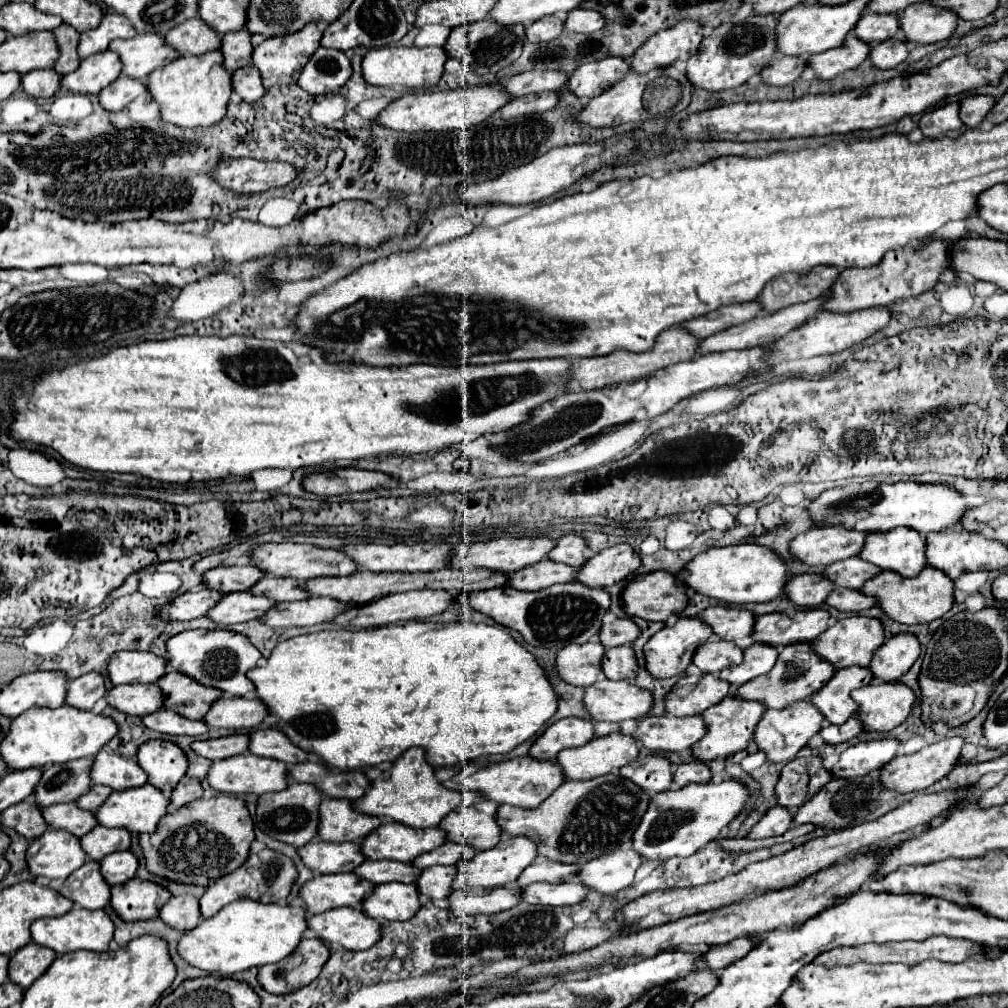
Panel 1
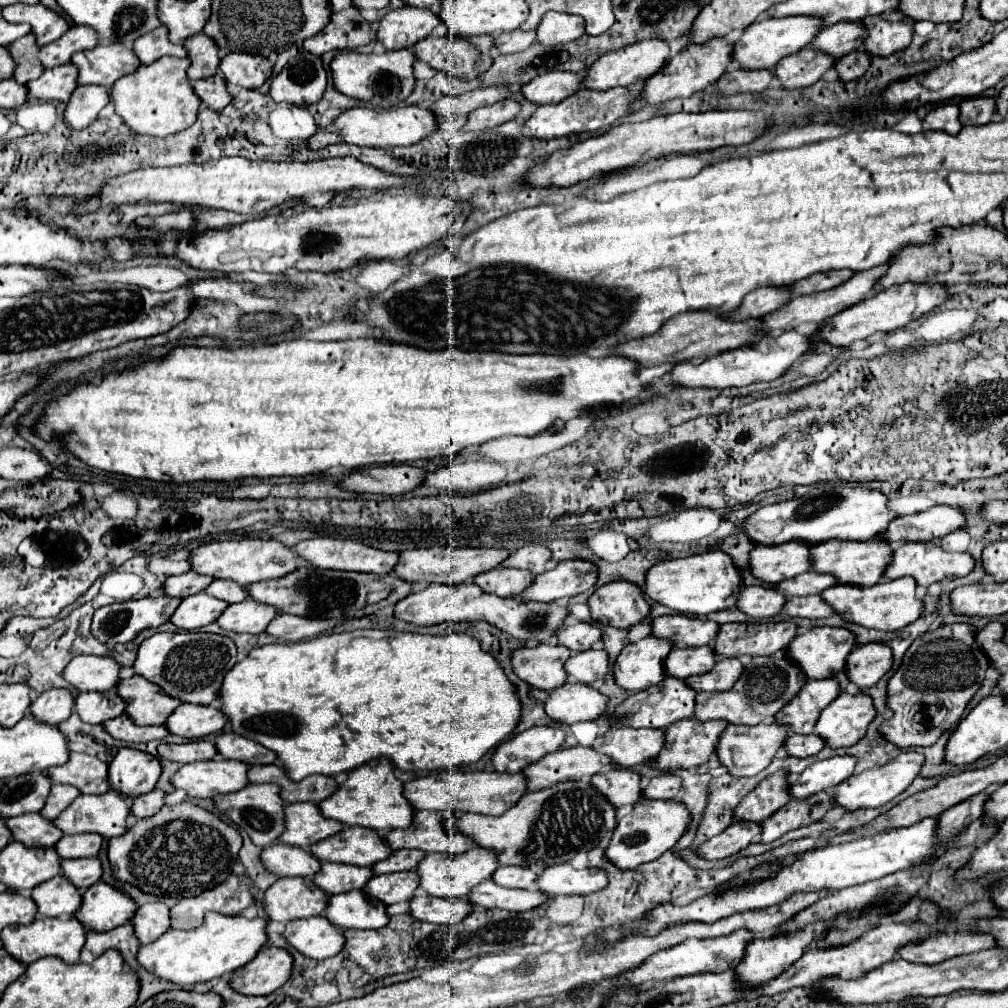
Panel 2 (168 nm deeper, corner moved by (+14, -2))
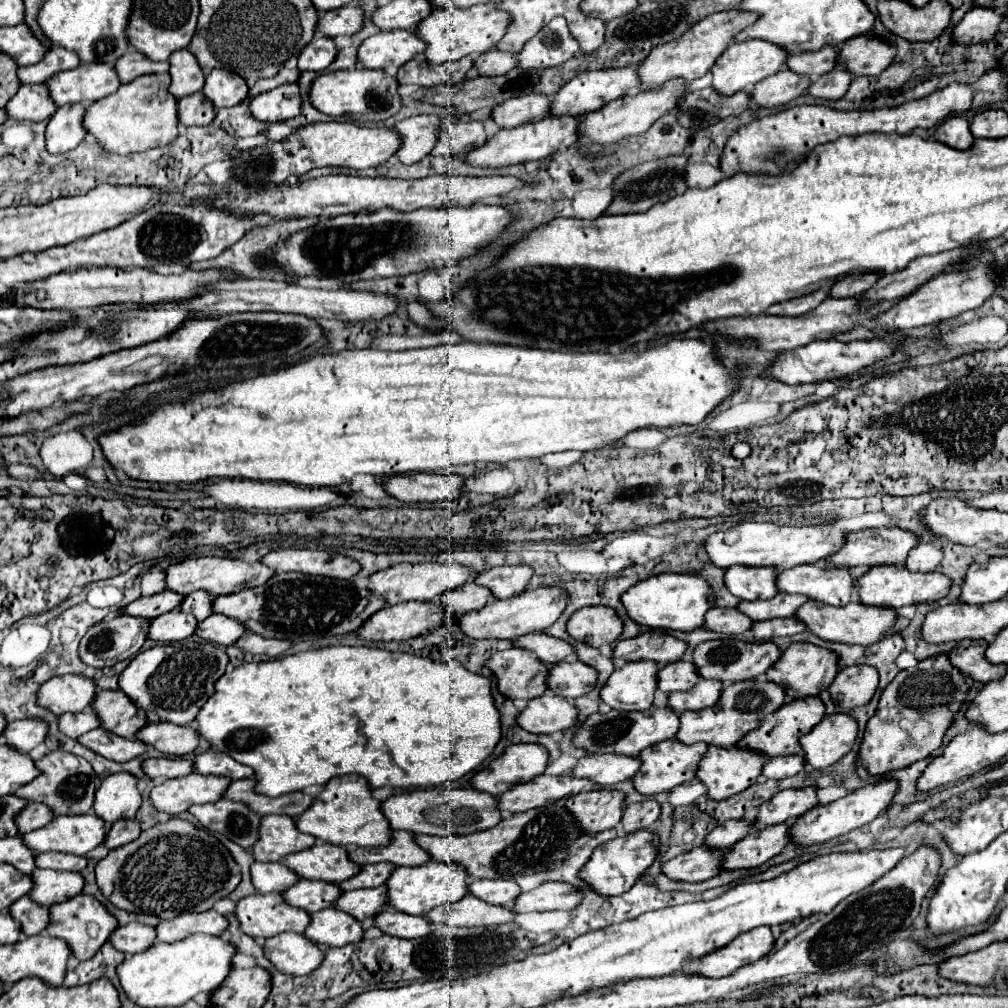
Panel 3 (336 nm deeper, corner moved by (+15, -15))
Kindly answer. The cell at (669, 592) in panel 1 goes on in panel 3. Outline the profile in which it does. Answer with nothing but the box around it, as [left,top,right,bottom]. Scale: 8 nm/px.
[568,606,622,646]

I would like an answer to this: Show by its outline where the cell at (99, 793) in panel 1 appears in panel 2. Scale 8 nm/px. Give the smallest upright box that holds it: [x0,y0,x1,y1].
[39,785,79,819]

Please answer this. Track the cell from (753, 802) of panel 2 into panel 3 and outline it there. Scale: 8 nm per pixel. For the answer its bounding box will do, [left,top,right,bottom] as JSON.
[706,820,752,848]

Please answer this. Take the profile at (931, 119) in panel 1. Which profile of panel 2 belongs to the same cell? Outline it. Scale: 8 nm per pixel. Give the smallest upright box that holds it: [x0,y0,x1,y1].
[923,103,961,135]

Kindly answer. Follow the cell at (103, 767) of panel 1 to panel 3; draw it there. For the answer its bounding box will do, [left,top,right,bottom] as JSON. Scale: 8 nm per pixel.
[16,750,96,816]

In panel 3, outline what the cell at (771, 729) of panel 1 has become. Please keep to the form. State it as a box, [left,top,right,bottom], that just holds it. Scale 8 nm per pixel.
[696,748,766,800]

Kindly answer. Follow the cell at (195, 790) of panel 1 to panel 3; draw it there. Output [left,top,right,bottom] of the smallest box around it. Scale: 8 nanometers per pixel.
[104,818,142,850]

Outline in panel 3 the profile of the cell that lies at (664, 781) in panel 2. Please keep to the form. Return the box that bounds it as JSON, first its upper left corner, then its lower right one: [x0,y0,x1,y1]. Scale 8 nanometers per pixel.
[622,800,660,832]

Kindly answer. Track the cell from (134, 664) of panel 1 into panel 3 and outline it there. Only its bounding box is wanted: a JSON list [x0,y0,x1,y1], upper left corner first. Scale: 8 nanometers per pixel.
[38,674,94,714]

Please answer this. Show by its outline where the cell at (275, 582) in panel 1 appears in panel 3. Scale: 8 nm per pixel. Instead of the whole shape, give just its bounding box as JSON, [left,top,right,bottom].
[180,592,212,620]

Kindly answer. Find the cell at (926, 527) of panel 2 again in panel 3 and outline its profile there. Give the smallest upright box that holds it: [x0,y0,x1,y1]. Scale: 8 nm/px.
[828,528,918,566]

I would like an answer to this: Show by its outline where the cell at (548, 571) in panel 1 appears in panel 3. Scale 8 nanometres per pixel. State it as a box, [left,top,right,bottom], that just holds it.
[442,584,492,616]

